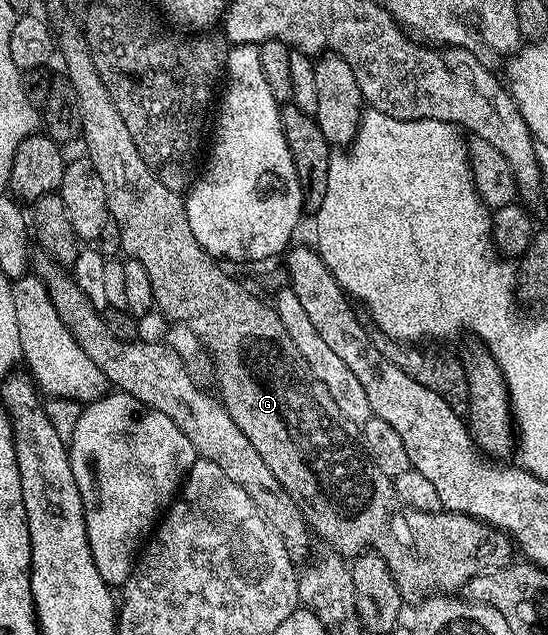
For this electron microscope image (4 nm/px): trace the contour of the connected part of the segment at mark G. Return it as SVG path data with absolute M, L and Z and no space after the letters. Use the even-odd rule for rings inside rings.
M67 22L63 31L58 31L57 54L63 57L63 66L67 69L64 70L65 76L77 96L83 129L81 142L87 145L85 156L93 168L97 168L101 184L105 184L107 213L113 226L119 229L119 242L123 245L124 255L145 264L145 272L149 272L149 281L153 283L155 306L168 318L168 323L190 328L193 336L197 336L200 347L211 353L219 401L229 416L233 416L233 424L249 436L249 444L257 448L257 456L269 464L269 472L273 472L287 495L303 511L303 520L308 527L314 533L316 530L340 556L358 556L368 552L378 554L385 560L393 576L393 584L397 584L397 592L407 604L418 604L432 596L447 596L462 591L473 576L512 565L513 542L504 531L464 514L430 514L401 505L395 494L393 479L381 472L367 455L356 427L341 416L341 408L333 404L333 396L329 396L321 380L313 376L309 364L305 364L305 356L297 352L297 344L289 340L289 332L285 332L285 324L281 324L281 316L277 316L274 305L267 303L266 306L257 295L239 286L238 280L230 278L219 267L222 265L205 252L201 244L197 244L197 236L193 236L193 228L189 228L184 195L178 190L165 188L165 184L161 184L158 176L147 167L141 152L137 152L137 144L133 144L133 136L129 136L129 128L125 128L125 120L121 120L121 112L117 112L113 96L109 96L105 84L101 84L101 76L97 76L89 44L76 23L74 26Z

